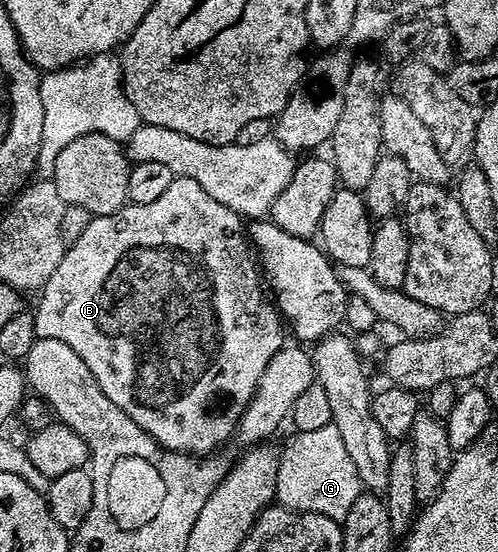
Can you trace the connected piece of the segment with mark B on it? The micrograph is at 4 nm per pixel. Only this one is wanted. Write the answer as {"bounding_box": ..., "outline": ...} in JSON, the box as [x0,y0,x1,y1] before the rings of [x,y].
{"bounding_box":[32,177,283,456],"outline":[[[174,177],[171,188],[167,188],[167,192],[159,196],[159,200],[151,200],[151,204],[126,204],[113,214],[90,217],[83,236],[79,236],[75,244],[67,247],[63,260],[59,260],[59,268],[51,272],[51,280],[47,280],[47,284],[41,287],[41,299],[38,300],[37,310],[34,309],[32,315],[38,338],[64,338],[67,344],[71,344],[71,348],[79,352],[83,361],[89,363],[91,372],[95,380],[99,380],[99,388],[103,388],[107,400],[127,412],[127,416],[131,416],[131,420],[135,420],[135,424],[139,424],[139,428],[150,434],[164,450],[209,456],[220,451],[217,449],[228,438],[232,439],[236,435],[237,425],[241,423],[243,412],[252,400],[271,356],[275,356],[275,352],[282,348],[283,318],[278,307],[269,298],[265,299],[265,292],[267,294],[250,239],[247,237],[247,226],[241,215],[231,212],[231,208],[226,208],[209,193],[203,192],[203,187],[195,184],[195,180]]]}

